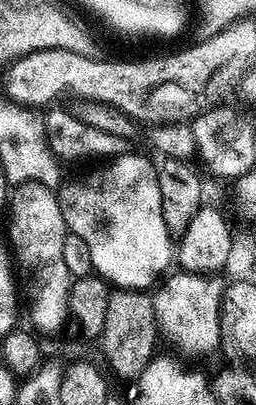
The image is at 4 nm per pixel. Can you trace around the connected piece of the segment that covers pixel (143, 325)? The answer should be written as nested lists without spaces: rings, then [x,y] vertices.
[[[115,290],[107,297],[107,313],[103,323],[103,356],[107,364],[123,380],[138,381],[151,357],[156,355],[155,339],[161,336],[155,319],[155,302],[143,290]]]

